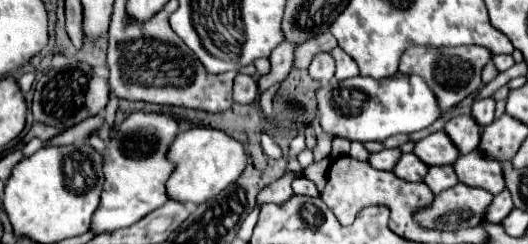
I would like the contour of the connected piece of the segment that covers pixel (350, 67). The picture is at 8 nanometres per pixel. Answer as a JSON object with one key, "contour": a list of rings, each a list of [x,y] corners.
{"contour":[[[340,47],[332,49],[330,55],[332,55],[334,61],[336,61],[336,79],[338,79],[338,81],[344,81],[344,79],[350,79],[350,77],[356,77],[356,75],[358,75],[358,65],[356,65],[354,59],[352,59],[348,53],[344,53]]]}

